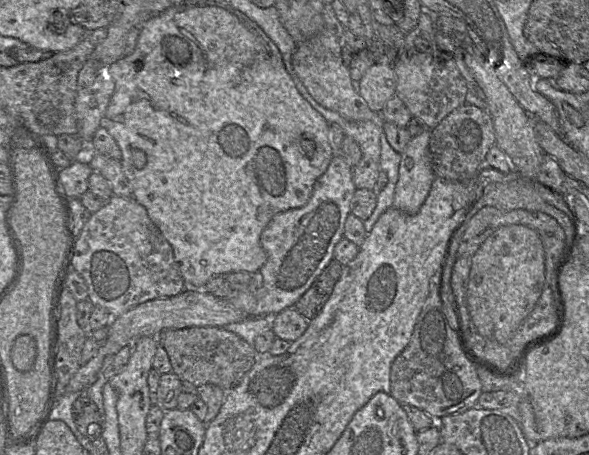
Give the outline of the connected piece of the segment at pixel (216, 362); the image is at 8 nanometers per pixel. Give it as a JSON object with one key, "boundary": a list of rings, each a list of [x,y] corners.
{"boundary":[[[190,327],[164,330],[158,334],[157,342],[167,352],[172,373],[181,382],[189,382],[196,387],[212,384],[225,392],[238,385],[261,357],[253,346],[222,327]]]}

